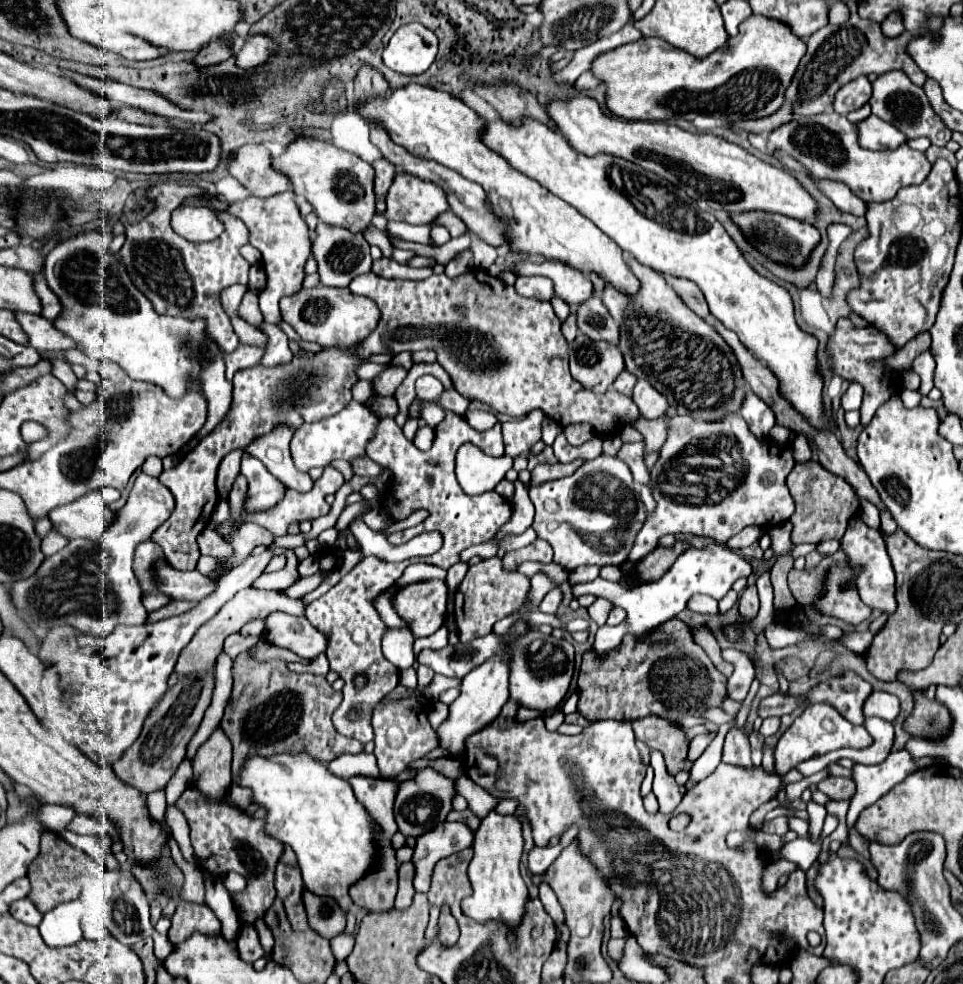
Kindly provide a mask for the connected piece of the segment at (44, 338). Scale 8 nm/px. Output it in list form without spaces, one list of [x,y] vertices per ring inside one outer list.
[[[15,310],[13,314],[21,324],[23,332],[29,336],[29,346],[33,346],[35,350],[51,352],[51,350],[75,348],[71,338],[65,338],[65,334],[59,332],[47,318],[39,314],[23,314],[19,310]]]

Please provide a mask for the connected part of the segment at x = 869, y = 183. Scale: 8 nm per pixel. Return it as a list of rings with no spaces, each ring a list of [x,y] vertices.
[[[823,112],[815,116],[799,116],[769,134],[769,146],[775,146],[783,154],[793,156],[801,162],[815,178],[829,178],[835,182],[843,182],[851,188],[855,196],[865,202],[883,202],[891,200],[901,186],[921,184],[929,170],[931,162],[923,152],[913,150],[903,142],[893,150],[865,150],[857,144],[855,124],[851,124],[845,116],[835,112]]]

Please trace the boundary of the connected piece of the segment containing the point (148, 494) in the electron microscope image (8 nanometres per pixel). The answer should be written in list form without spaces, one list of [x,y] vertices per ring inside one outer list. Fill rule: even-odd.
[[[139,474],[127,504],[119,510],[119,518],[115,518],[111,530],[105,530],[103,538],[95,542],[87,538],[71,540],[63,550],[45,558],[31,578],[13,584],[13,604],[41,630],[73,626],[85,636],[105,638],[119,624],[143,624],[147,620],[147,610],[141,604],[141,590],[131,568],[133,548],[143,542],[143,538],[149,538],[155,528],[171,516],[173,506],[173,494],[157,478]]]

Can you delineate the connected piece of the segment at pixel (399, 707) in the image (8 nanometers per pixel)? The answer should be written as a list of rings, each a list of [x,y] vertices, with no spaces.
[[[419,664],[417,676],[419,676],[419,686],[417,686],[415,698],[407,698],[407,700],[399,700],[399,702],[381,700],[379,708],[373,710],[371,724],[375,730],[375,758],[377,758],[381,778],[387,778],[387,780],[397,778],[413,760],[425,758],[427,752],[437,748],[435,730],[431,728],[431,724],[427,720],[431,706],[429,706],[429,700],[423,696],[423,688],[429,686],[435,672],[429,666]]]

